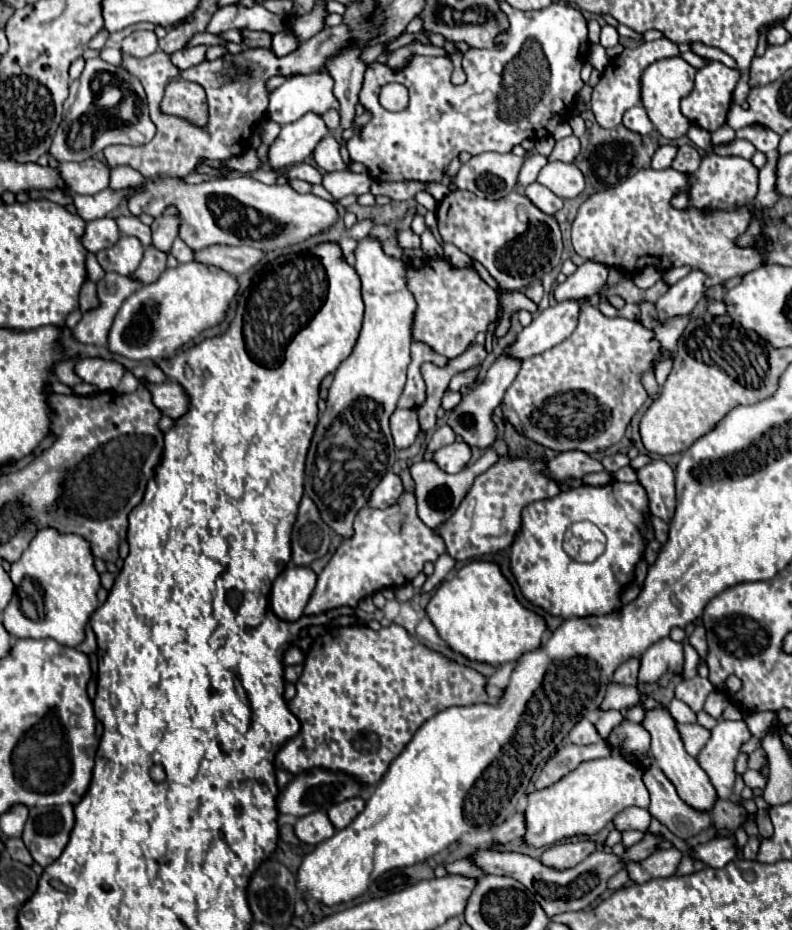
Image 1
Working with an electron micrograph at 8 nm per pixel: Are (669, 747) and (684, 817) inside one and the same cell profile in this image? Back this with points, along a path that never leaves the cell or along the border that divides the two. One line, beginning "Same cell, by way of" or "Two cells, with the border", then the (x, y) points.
Two cells, with the border (655, 764), (671, 780), (677, 789), (677, 794), (689, 806), (699, 810), (710, 811)

